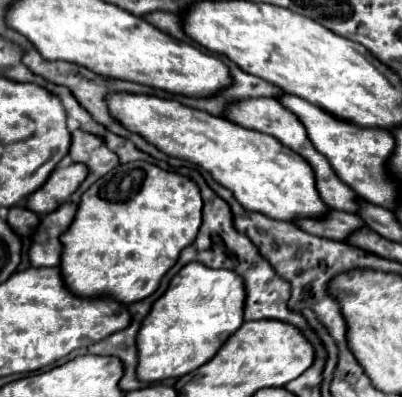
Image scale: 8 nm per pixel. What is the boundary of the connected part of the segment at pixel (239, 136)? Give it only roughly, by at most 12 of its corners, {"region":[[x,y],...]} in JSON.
{"region":[[112,92],[110,116],[210,172],[248,210],[330,210],[268,134],[178,100]]}

